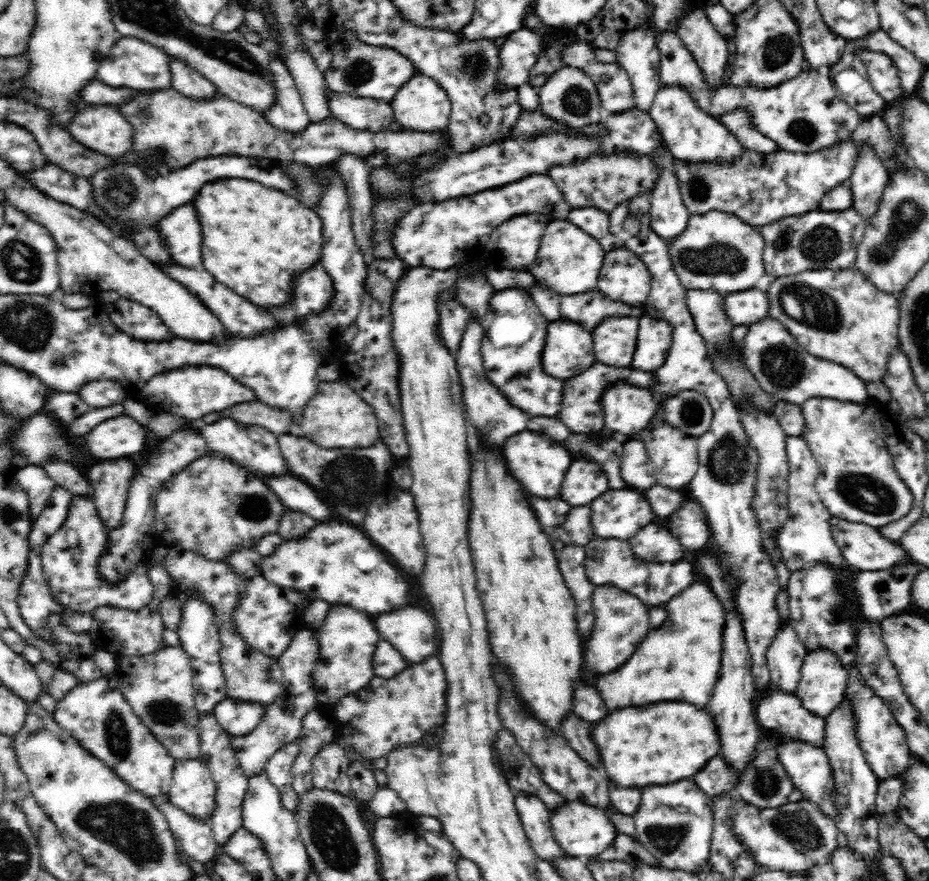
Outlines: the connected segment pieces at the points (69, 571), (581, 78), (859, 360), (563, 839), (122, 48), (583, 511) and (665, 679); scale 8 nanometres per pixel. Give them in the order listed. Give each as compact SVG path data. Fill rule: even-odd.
M74 496L69 508L69 515L66 517L64 524L46 541L41 550L42 568L48 581L48 586L51 588L54 599L64 605L68 609L75 610L83 616L90 616L93 610L102 606L126 608L128 610L140 610L147 606L152 601L154 585L150 582L148 569L145 560L138 563L122 580L119 587L109 583L106 579L100 576L98 570L98 558L102 556L102 552L106 550L106 542L108 542L108 532L110 530L104 527L102 519L96 514L96 510L90 501L90 496L86 499L79 499Z
M563 66L538 88L539 105L547 118L564 124L566 128L581 129L589 125L600 124L600 97L596 85L578 68Z
M854 268L810 269L797 275L774 279L767 293L770 317L782 322L800 347L818 359L828 360L850 369L866 385L884 382L890 358L900 350L900 309L896 296L879 291L870 280Z
M568 801L568 804L562 805L562 808L554 810L550 816L550 824L554 830L554 837L565 854L584 860L592 859L612 848L618 836L618 830L609 820L605 810L578 801Z
M120 37L110 54L100 63L95 79L114 88L138 91L161 91L172 87L170 57L153 44L134 38Z
M589 505L571 507L566 520L547 533L550 540L560 540L564 545L585 545L594 539L594 529L590 525Z
M698 579L677 595L665 605L667 612L665 623L657 629L651 628L646 638L638 645L636 652L620 668L599 676L595 689L611 710L644 706L660 700L682 700L682 702L698 704L698 708L704 708L708 704L721 669L724 607L712 589Z

